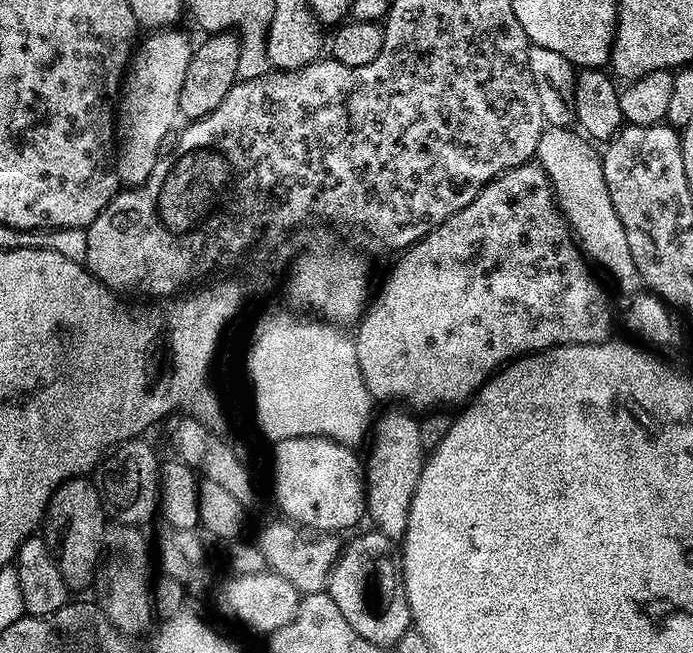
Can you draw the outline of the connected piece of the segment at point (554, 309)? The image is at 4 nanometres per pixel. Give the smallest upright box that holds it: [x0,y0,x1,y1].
[354,162,613,410]

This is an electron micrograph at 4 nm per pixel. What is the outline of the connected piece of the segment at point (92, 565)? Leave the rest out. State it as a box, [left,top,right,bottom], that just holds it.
[46,478,106,590]

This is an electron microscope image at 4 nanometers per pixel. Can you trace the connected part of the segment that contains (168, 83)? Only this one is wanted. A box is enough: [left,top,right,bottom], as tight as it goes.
[116,26,193,186]

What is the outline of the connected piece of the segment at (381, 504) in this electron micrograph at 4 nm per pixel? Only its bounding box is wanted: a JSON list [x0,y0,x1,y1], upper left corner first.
[364,410,426,542]

